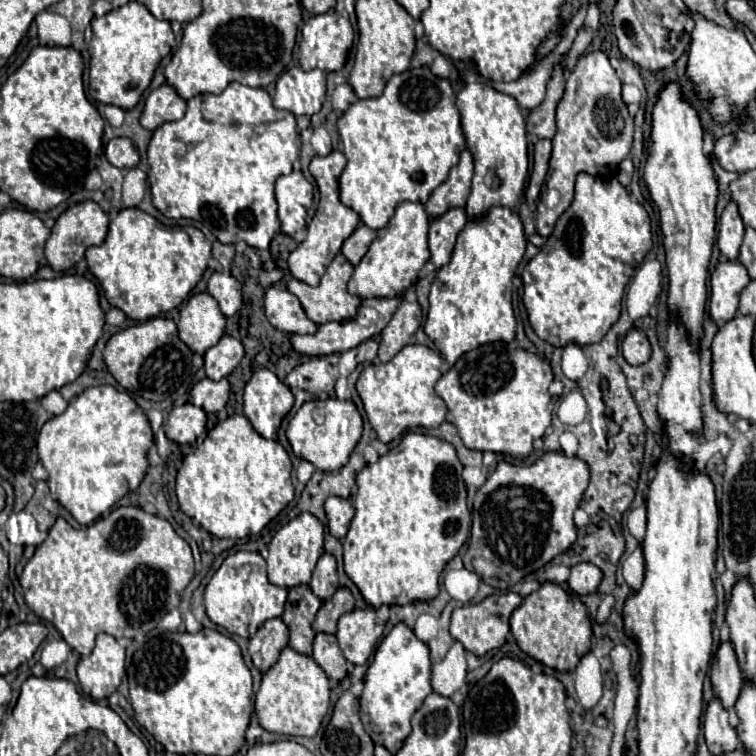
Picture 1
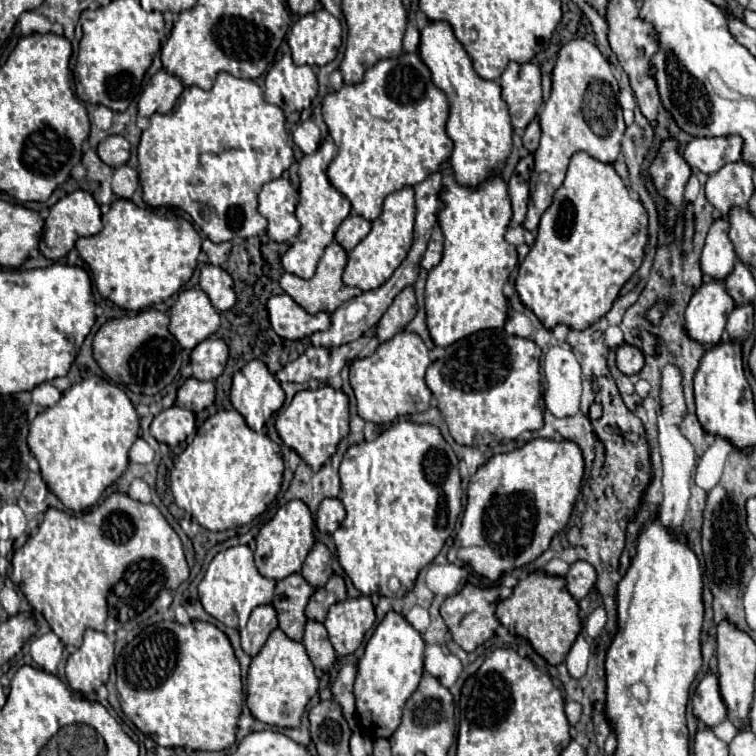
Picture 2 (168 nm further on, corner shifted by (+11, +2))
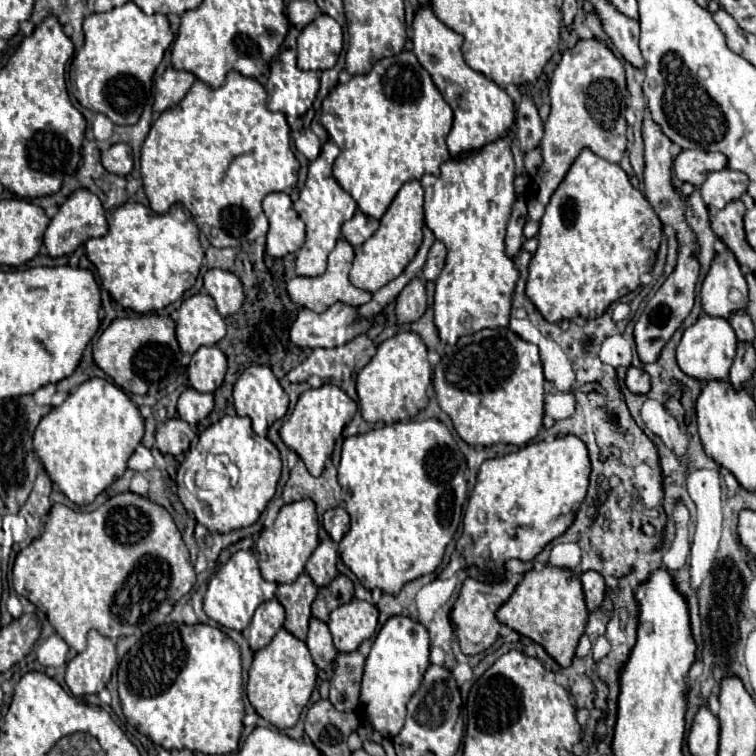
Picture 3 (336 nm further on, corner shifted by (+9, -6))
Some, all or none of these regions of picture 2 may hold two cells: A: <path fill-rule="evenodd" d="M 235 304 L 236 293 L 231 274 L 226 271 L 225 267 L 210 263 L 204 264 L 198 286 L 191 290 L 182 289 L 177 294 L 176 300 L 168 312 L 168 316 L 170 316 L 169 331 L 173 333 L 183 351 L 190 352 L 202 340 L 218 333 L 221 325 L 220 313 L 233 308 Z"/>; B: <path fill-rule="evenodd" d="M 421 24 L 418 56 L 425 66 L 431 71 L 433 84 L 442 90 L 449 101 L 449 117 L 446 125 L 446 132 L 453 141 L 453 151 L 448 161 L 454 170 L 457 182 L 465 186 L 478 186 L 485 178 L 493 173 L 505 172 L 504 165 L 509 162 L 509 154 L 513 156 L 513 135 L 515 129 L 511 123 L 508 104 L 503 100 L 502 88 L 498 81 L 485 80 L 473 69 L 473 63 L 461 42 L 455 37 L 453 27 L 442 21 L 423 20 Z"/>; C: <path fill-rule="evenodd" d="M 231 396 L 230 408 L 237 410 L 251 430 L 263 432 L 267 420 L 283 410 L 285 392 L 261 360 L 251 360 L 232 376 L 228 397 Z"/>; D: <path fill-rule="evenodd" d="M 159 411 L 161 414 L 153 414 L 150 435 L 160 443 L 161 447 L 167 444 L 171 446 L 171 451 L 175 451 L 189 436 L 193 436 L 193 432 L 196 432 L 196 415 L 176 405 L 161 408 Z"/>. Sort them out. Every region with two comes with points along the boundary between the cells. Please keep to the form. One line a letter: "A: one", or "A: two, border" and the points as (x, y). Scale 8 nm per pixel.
A: two, border (197, 286), (202, 289), (210, 302), (220, 312)
B: one
C: one
D: one

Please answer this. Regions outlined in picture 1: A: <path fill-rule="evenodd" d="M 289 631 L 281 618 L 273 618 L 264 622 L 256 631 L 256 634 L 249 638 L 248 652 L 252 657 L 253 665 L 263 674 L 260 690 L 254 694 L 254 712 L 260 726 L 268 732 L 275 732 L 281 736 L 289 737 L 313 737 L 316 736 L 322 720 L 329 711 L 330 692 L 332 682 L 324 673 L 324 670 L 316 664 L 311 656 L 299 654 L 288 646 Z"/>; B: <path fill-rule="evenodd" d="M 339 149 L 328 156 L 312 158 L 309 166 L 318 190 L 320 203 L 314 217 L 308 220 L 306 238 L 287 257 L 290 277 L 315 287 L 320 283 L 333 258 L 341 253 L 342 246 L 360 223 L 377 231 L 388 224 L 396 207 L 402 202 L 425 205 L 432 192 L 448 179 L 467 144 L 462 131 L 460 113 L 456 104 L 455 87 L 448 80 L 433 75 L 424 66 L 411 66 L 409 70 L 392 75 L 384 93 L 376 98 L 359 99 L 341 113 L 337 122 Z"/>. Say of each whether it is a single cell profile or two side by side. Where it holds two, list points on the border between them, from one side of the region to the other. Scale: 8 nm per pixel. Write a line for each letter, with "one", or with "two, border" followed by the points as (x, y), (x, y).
A: two, border (287, 645), (277, 660), (265, 674)
B: two, border (338, 149), (346, 160), (338, 179), (339, 199), (358, 216), (361, 222)

